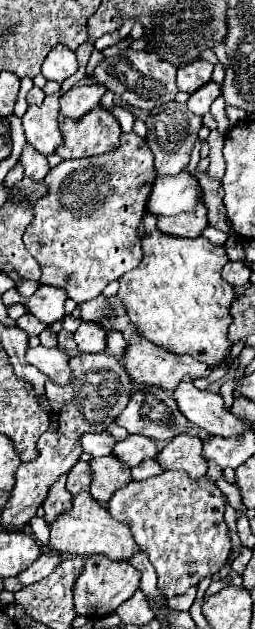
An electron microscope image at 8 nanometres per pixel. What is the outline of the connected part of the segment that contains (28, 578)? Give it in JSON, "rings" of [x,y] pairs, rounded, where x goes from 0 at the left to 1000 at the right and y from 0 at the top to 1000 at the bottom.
{"rings":[[[192,878],[192,881],[161,881],[153,890],[137,890],[137,897],[122,903],[106,903],[98,909],[82,909],[67,919],[106,932],[106,928],[129,928],[129,925],[153,925],[169,919],[184,919],[216,903],[224,897],[247,890],[247,881],[224,881],[224,878]]]}

